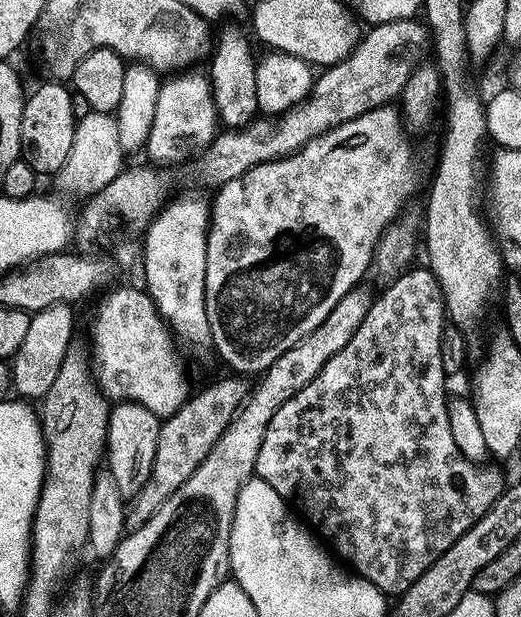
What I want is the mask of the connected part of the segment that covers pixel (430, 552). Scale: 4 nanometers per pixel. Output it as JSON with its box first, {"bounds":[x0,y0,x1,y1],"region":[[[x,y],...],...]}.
{"bounds":[254,266,504,597],"region":[[[425,266],[417,267],[401,272],[391,282],[395,283],[371,302],[360,329],[352,333],[352,341],[329,359],[300,393],[276,409],[254,466],[257,478],[272,485],[295,512],[303,511],[305,522],[387,597],[406,591],[456,537],[464,537],[488,513],[504,490],[500,472],[477,471],[471,460],[458,454],[448,425],[445,389],[434,379],[414,379],[411,383],[394,379],[394,355],[437,357],[442,330],[448,326],[436,277]]]}

